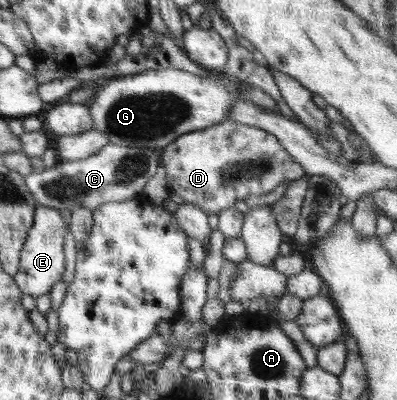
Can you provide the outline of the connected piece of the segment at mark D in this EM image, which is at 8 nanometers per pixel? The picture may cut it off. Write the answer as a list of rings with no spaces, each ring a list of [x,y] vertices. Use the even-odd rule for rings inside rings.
[[[232,119],[187,132],[159,151],[170,192],[198,206],[208,216],[233,208],[237,200],[244,201],[246,196],[270,194],[283,182],[305,174],[273,134]]]

